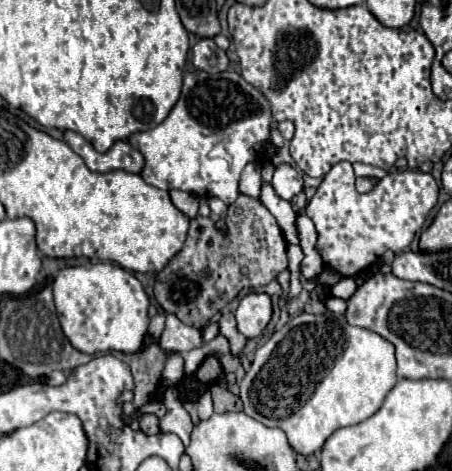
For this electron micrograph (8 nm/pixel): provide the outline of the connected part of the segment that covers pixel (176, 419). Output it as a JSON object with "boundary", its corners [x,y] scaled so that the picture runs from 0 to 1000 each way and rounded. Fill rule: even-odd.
{"boundary":[[[387,826],[365,830],[365,864],[369,864],[369,877],[365,877],[365,885],[352,890],[356,919],[383,919],[405,936],[405,945],[414,945],[418,928],[423,928],[427,898],[423,898],[418,877],[405,868],[400,851],[392,847]]]}

